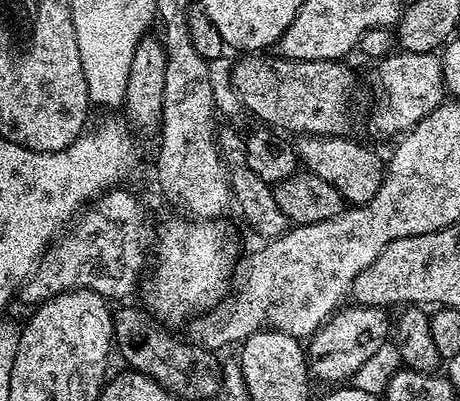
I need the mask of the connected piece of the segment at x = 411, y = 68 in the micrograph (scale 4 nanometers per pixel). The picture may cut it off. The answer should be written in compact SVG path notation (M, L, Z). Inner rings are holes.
M395 52L376 69L381 97L372 109L373 127L392 138L407 133L442 104L441 58L436 53Z

